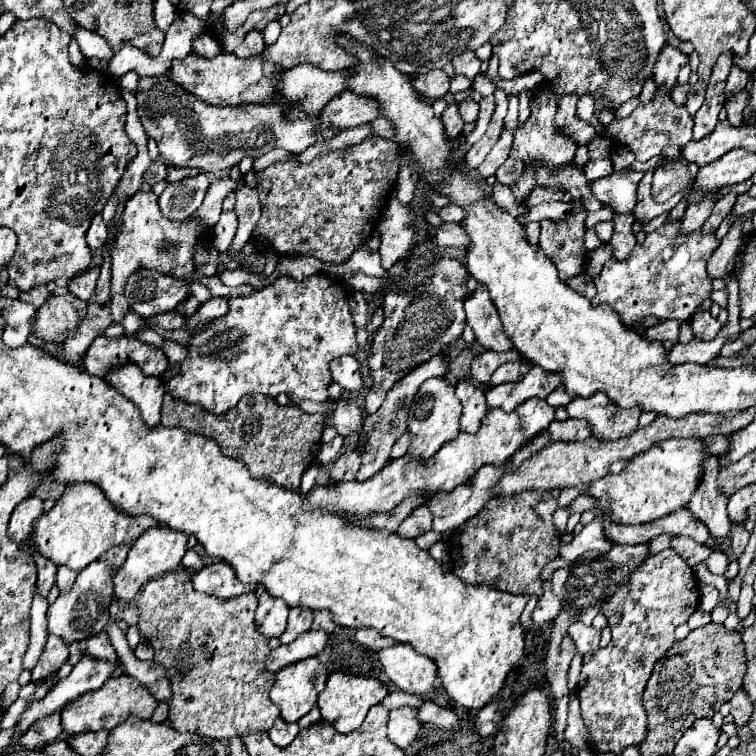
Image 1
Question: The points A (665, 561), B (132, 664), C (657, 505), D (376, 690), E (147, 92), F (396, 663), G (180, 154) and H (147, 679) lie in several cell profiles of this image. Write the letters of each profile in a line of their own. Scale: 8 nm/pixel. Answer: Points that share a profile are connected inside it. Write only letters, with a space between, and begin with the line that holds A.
A
B H
C
D
E G
F

